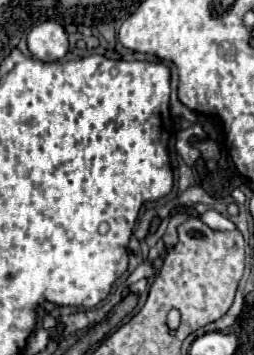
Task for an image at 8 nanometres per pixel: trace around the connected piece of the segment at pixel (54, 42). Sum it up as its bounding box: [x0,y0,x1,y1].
[27,21,69,61]

